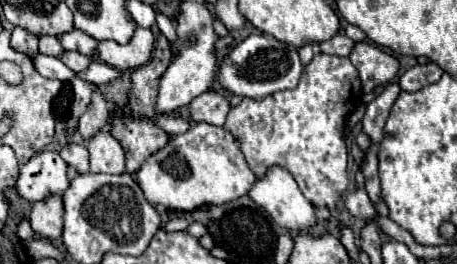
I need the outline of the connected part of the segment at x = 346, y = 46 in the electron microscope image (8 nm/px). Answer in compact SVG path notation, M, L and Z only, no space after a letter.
M337 34L333 40L319 44L319 50L325 54L335 54L335 56L349 56L353 50L355 42L351 38L347 38L345 34Z

